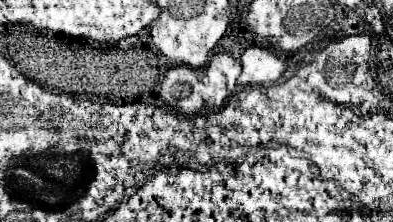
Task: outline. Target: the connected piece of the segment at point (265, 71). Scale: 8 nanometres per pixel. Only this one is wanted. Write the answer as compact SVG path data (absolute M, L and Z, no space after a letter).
M250 46L242 54L242 74L238 76L240 86L268 86L274 84L286 70L286 62L264 46Z

